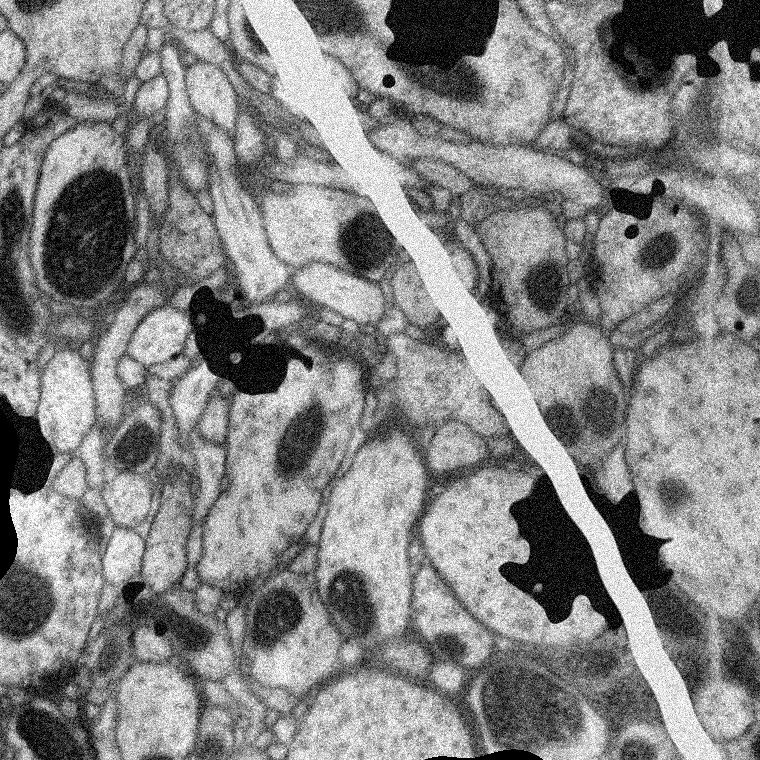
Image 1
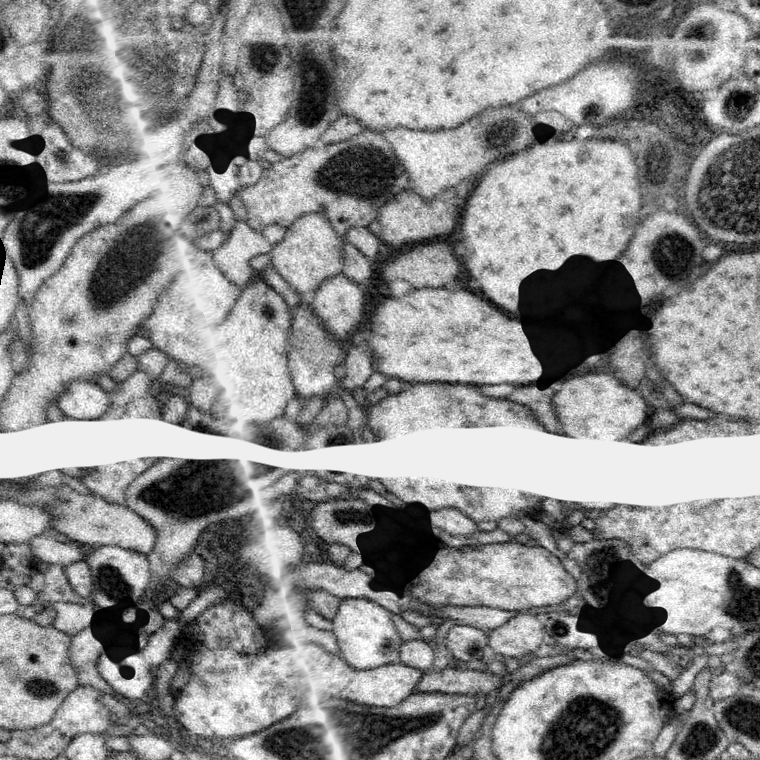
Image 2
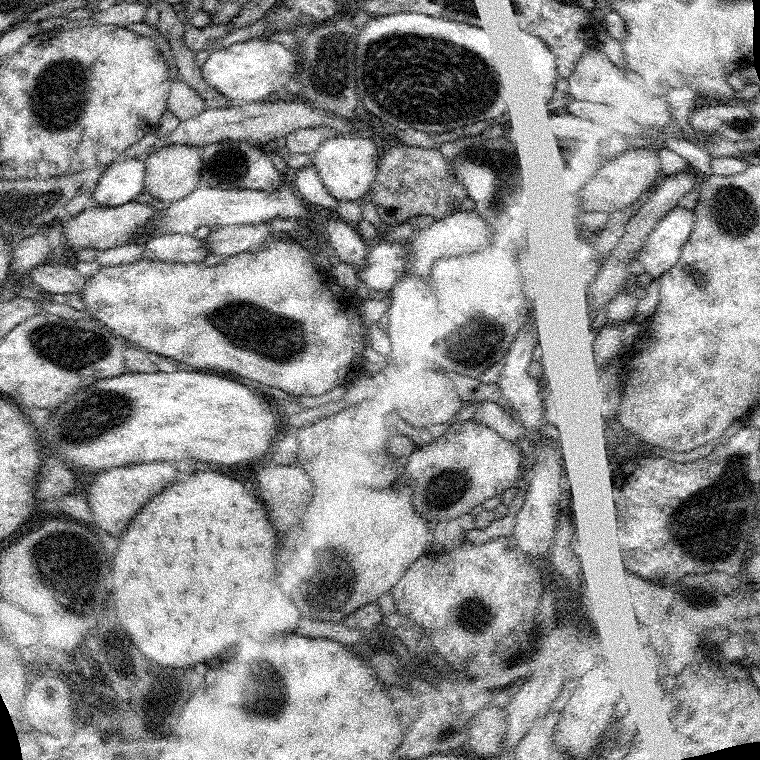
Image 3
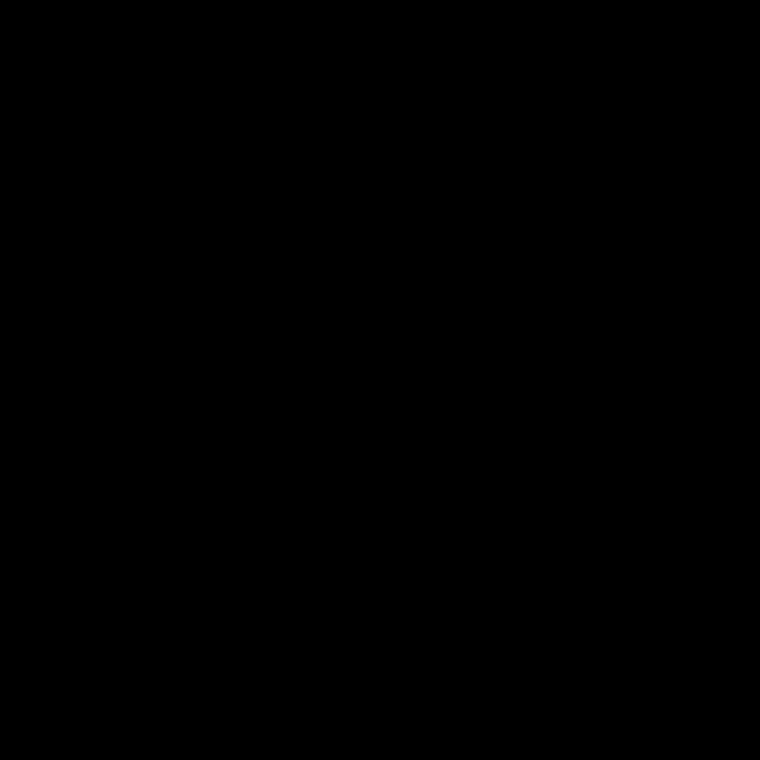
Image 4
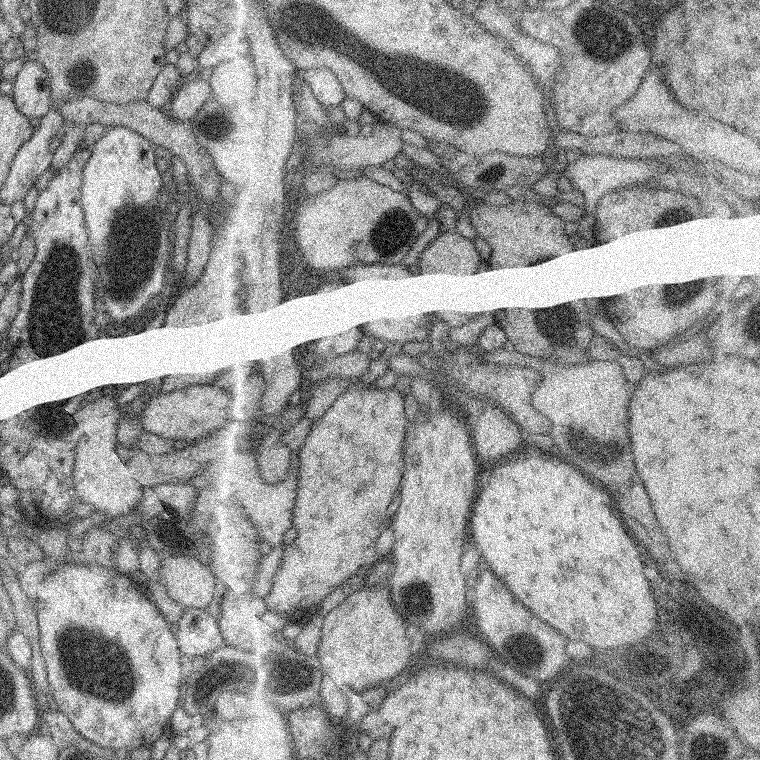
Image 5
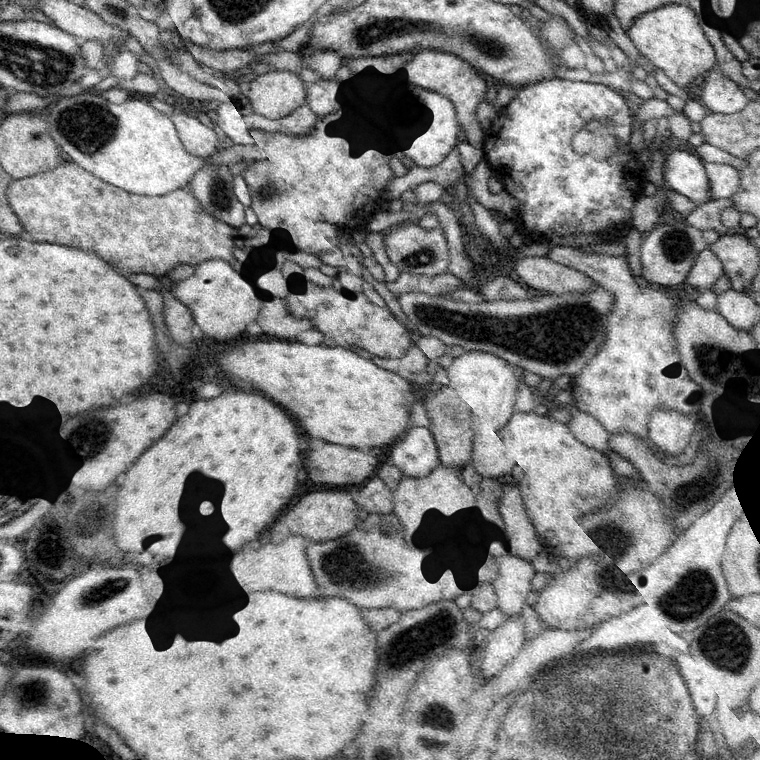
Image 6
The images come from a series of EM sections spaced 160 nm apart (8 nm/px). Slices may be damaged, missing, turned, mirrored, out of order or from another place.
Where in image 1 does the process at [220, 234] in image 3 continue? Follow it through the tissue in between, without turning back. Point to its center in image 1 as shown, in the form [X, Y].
[212, 426]

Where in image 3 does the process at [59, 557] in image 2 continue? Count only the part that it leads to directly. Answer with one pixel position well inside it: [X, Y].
[626, 179]

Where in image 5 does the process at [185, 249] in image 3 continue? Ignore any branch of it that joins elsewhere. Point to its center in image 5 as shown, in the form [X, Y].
[269, 506]

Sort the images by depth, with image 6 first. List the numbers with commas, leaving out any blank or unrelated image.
6, 2, 5, 1, 3

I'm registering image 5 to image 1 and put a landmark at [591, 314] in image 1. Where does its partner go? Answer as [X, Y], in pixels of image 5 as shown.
[597, 342]

